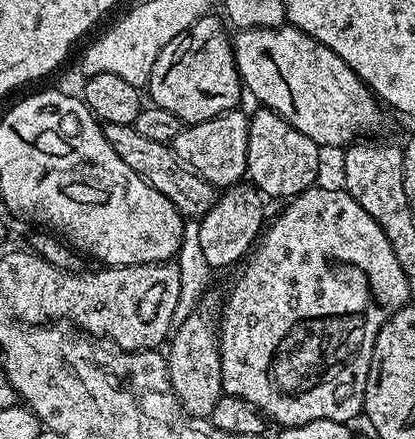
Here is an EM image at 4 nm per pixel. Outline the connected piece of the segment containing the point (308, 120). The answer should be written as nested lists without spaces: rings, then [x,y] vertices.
[[[293,26],[243,28],[233,33],[232,43],[243,89],[249,95],[251,92],[261,107],[270,108],[276,114],[280,114],[280,118],[296,126],[300,134],[308,134],[308,138],[312,138],[312,142],[316,142],[323,149],[345,149],[355,143],[356,138],[367,135],[369,133],[367,130],[381,126],[384,108],[378,97],[347,66],[344,58],[328,50],[328,46],[316,42],[316,38],[304,34]]]

